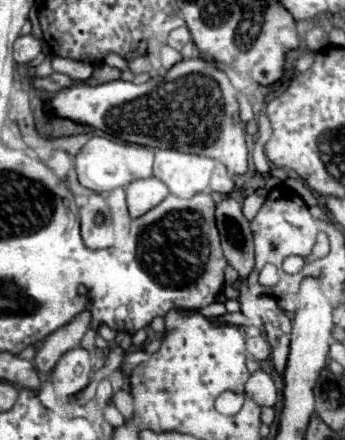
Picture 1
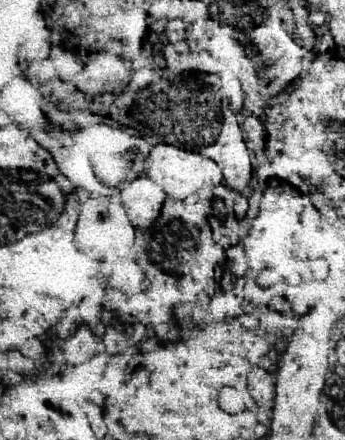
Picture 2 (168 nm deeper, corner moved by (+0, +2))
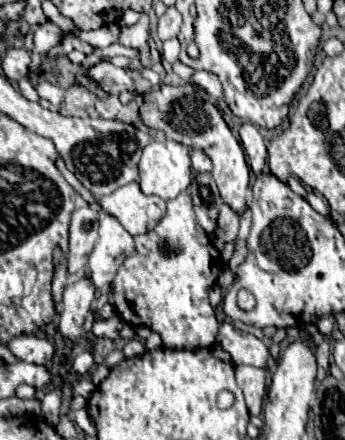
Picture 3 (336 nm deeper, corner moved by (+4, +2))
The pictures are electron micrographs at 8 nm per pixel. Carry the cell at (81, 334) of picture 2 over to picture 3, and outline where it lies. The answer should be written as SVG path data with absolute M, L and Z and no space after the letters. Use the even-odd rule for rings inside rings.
M88 276L64 288L64 310L60 314L60 332L66 338L80 338L84 318L90 314L92 300L96 298L96 288Z

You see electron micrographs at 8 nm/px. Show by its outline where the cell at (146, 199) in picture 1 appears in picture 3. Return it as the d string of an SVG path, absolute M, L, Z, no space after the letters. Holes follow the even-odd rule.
M79 180L78 184L80 188L74 189L86 202L100 204L102 210L112 214L132 236L146 234L148 230L156 228L160 218L166 214L166 202L158 196L142 194L138 182L120 186L118 190L102 198L96 198Z

